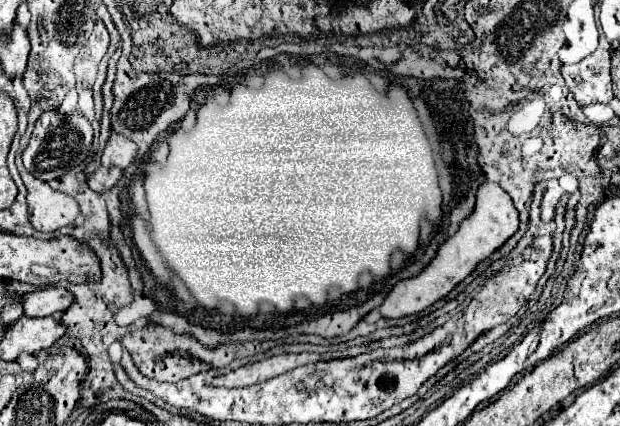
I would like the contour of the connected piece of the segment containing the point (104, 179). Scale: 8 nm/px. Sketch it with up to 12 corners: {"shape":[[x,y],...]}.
{"shape":[[118,167],[99,168],[89,176],[89,188],[105,192],[122,177]]}

